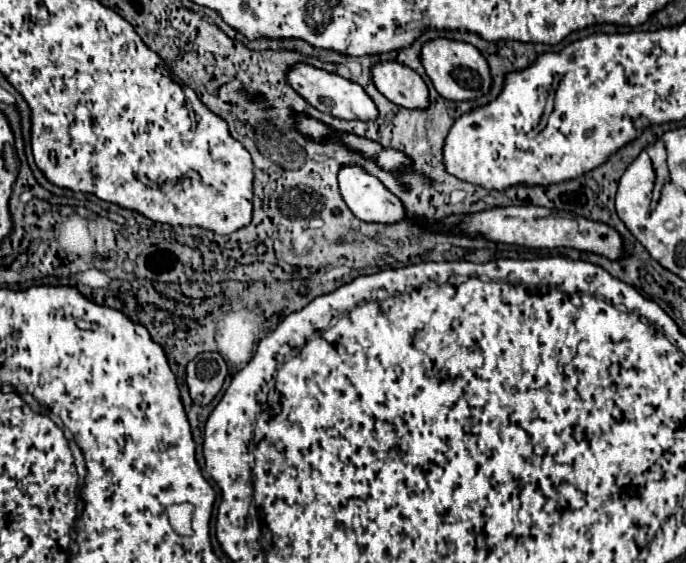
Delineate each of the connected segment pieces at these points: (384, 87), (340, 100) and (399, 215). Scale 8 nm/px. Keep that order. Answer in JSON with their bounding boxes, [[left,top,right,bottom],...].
[[372,62,430,110],[288,64,378,120],[338,166,406,224]]

